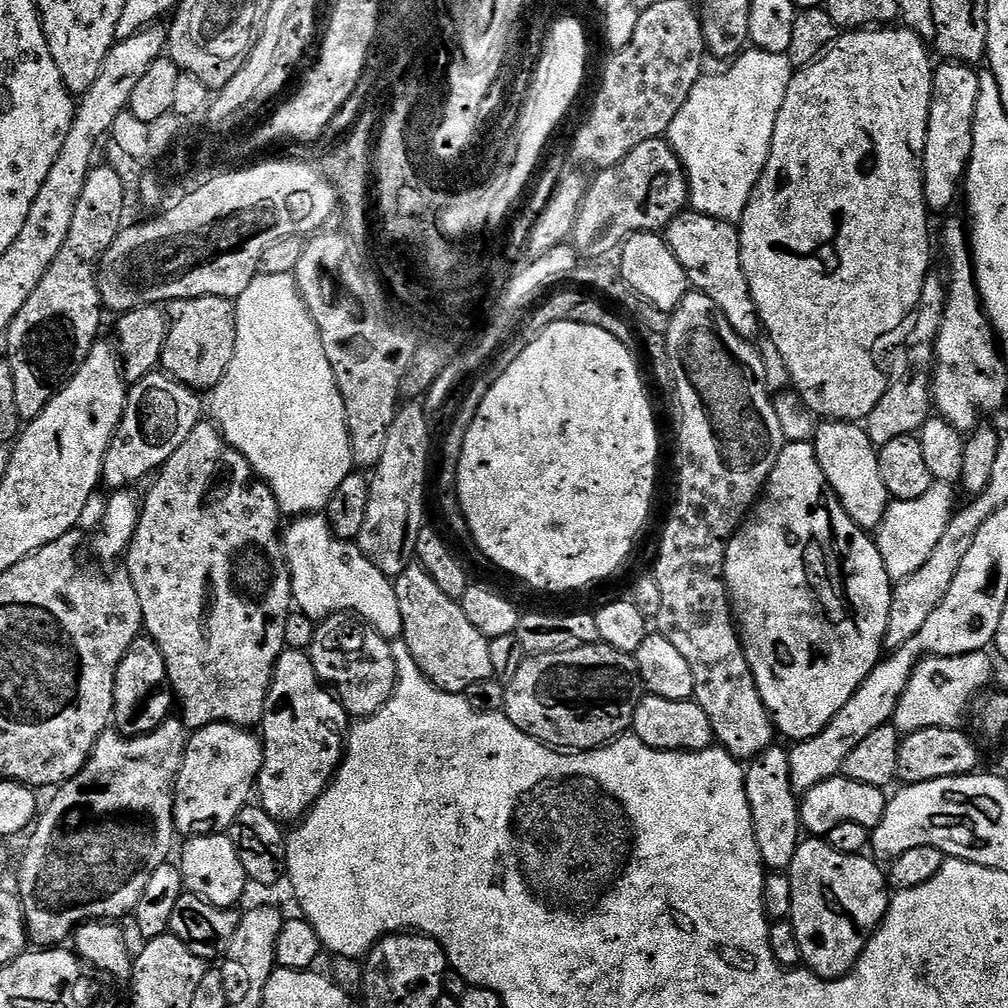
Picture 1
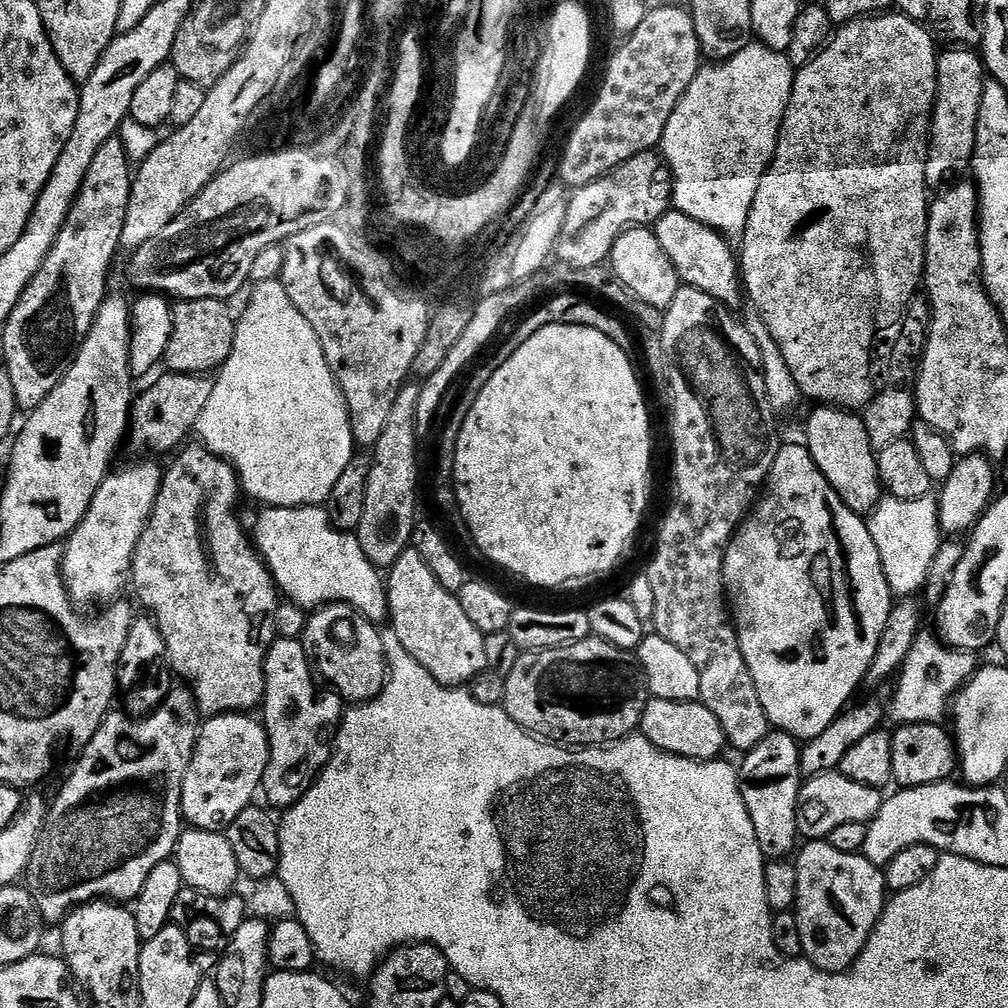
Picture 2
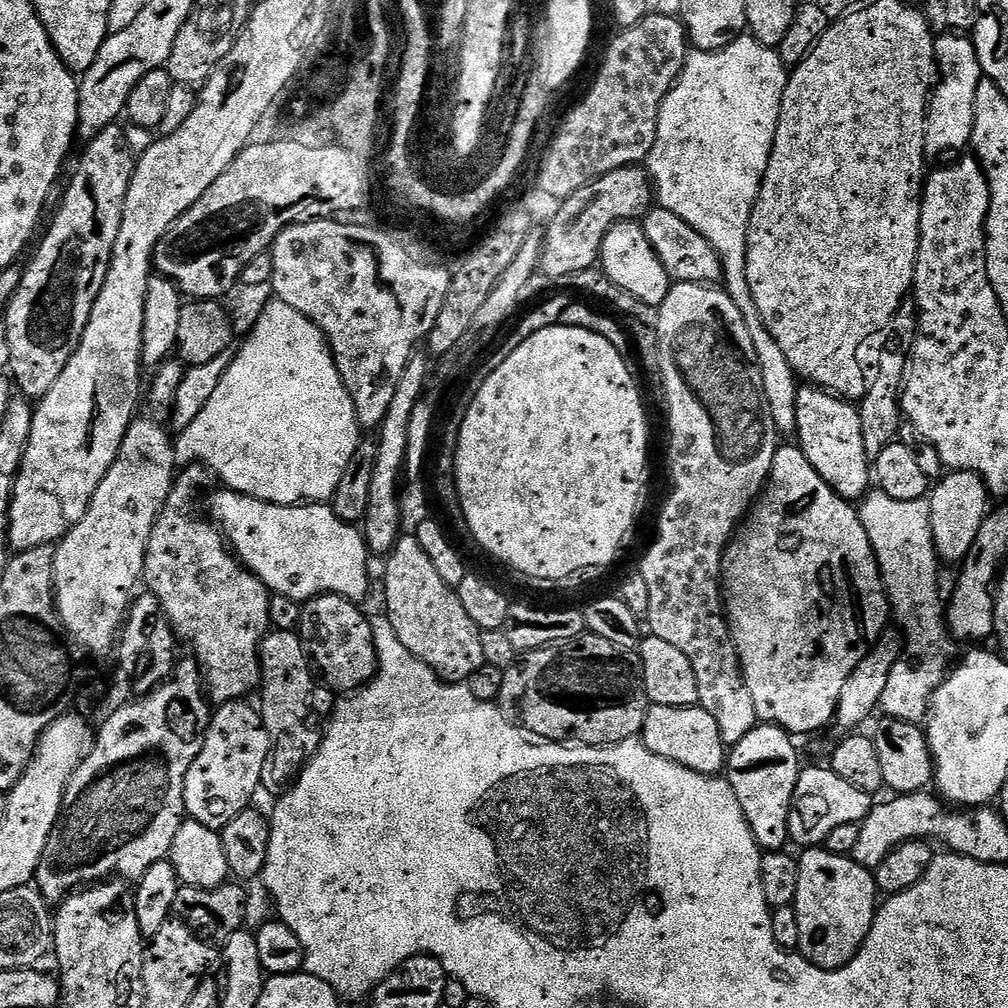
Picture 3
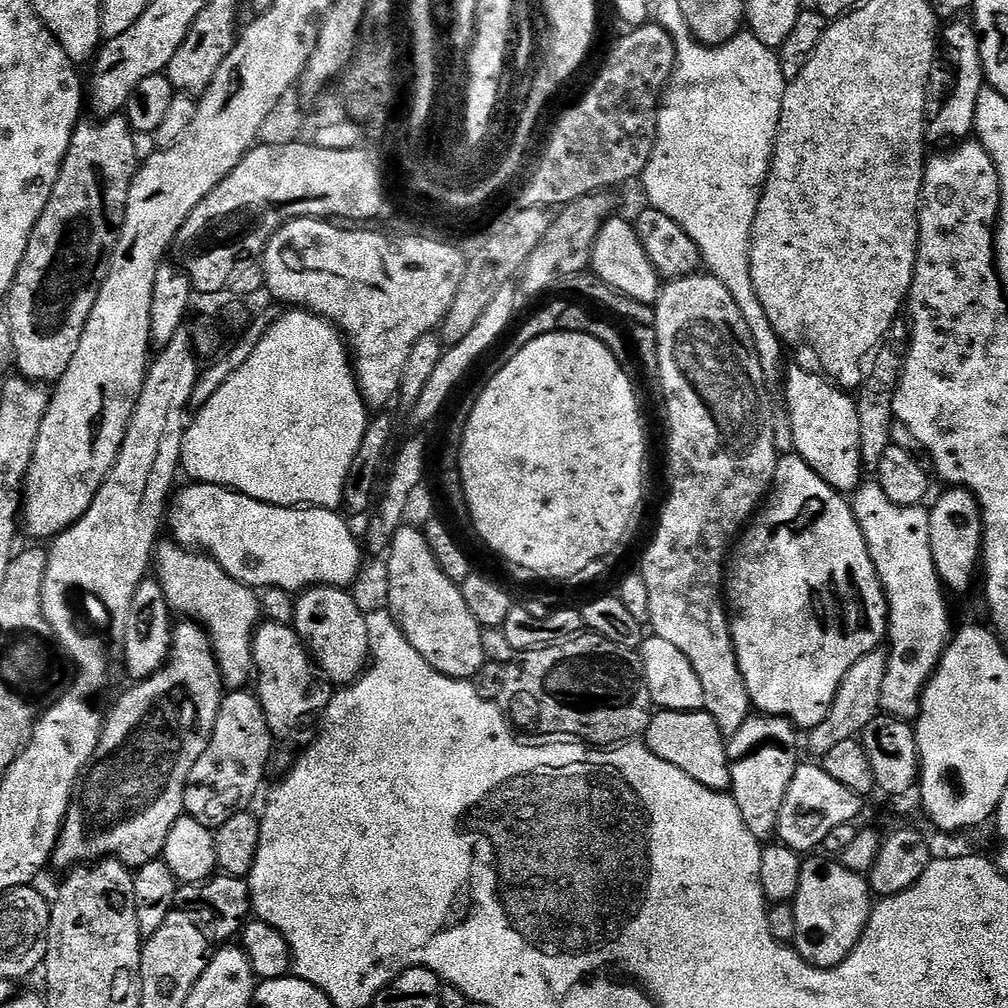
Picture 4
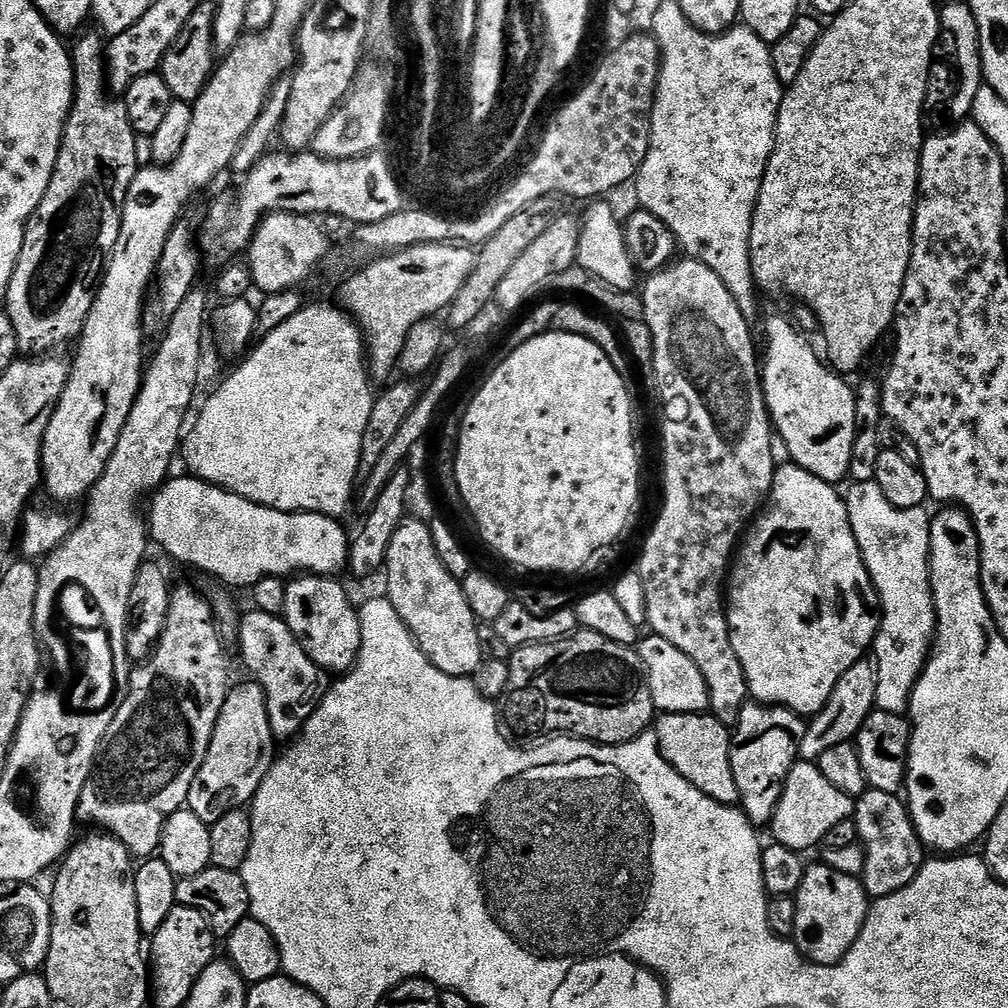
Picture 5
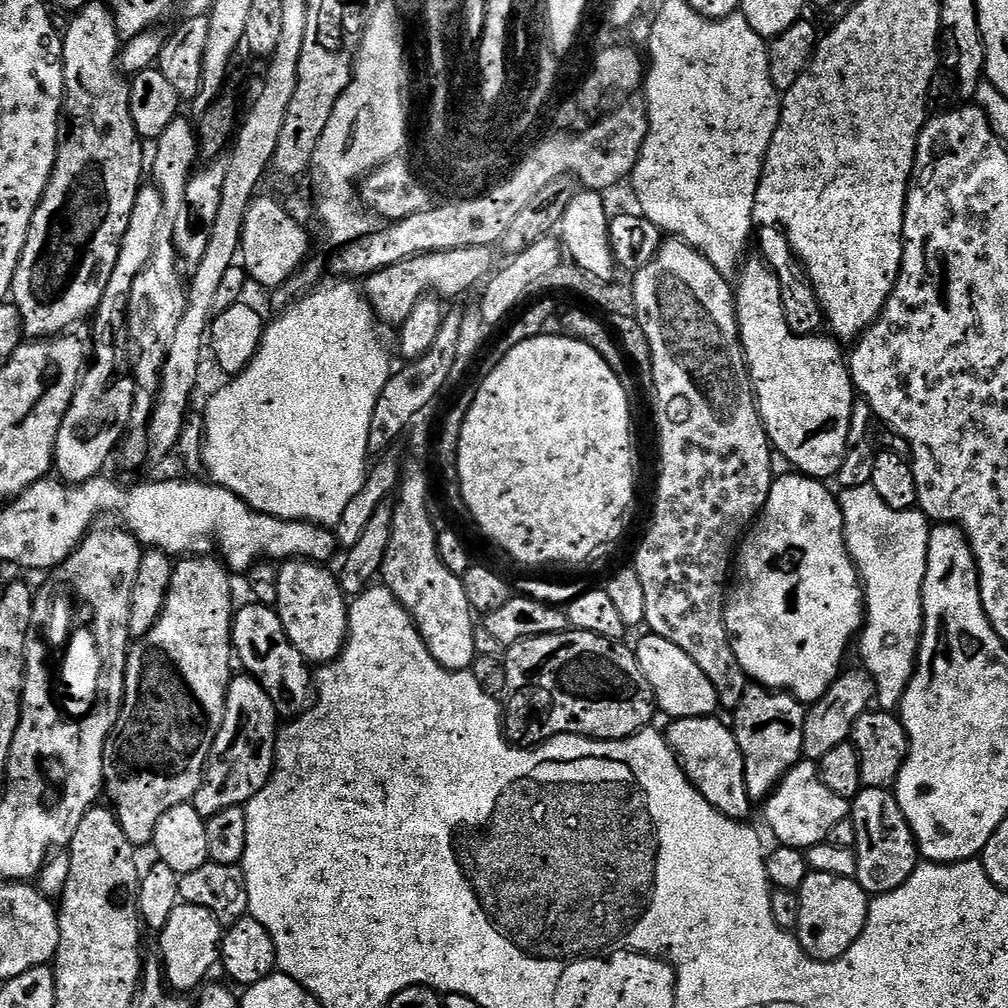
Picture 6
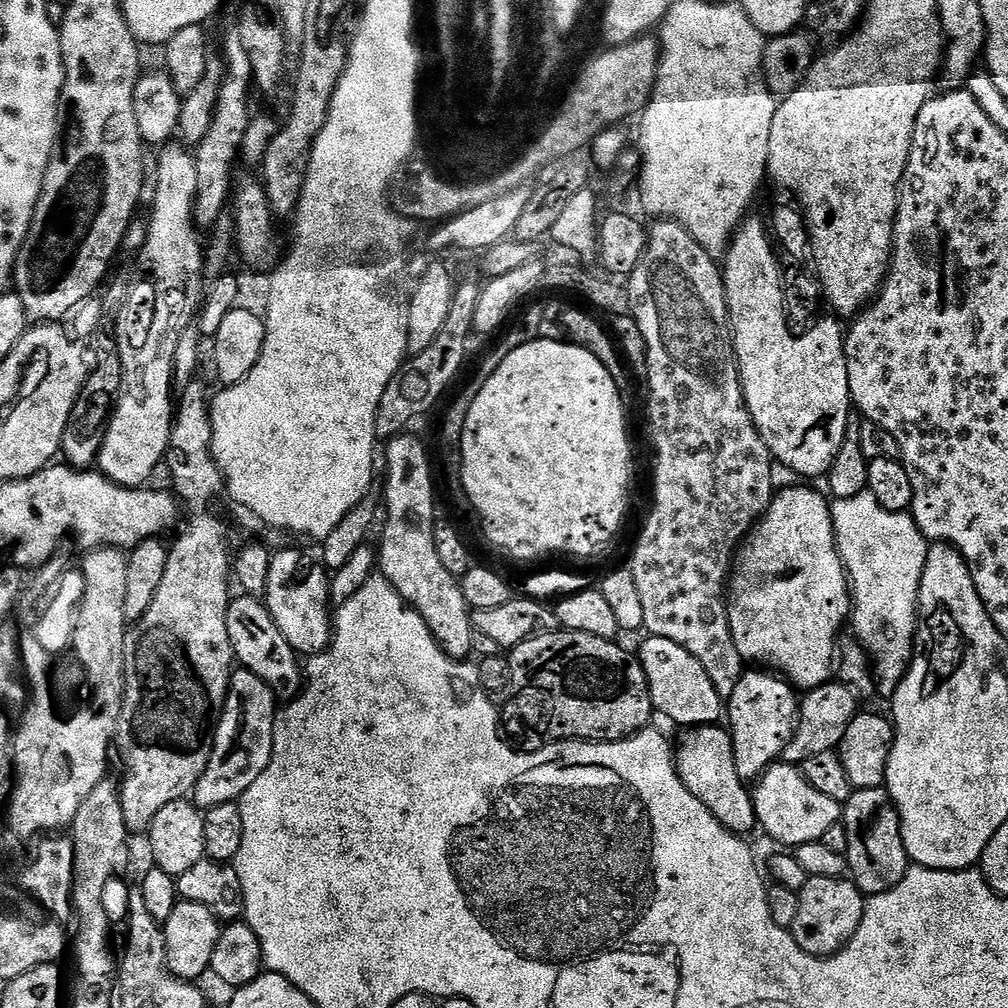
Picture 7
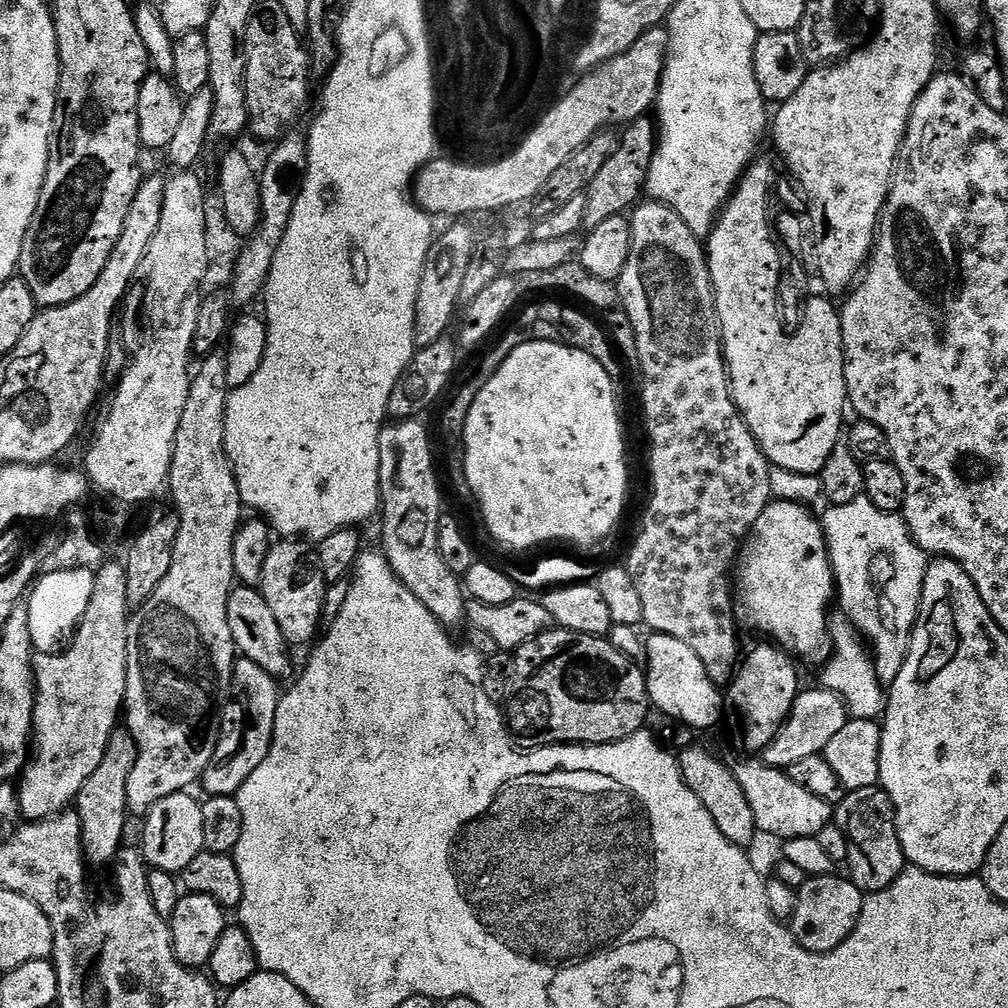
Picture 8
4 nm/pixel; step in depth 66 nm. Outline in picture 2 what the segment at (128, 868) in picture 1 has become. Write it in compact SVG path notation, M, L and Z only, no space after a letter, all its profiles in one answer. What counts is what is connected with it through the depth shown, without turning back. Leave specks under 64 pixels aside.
M176 686L173 687L166 699L154 709L150 716L129 718L124 714L119 715L109 715L102 727L94 734L92 741L83 749L84 757L77 762L76 769L72 772L72 777L61 786L60 793L56 796L56 801L50 804L47 809L44 818L44 829L40 831L40 837L34 846L34 854L28 863L26 887L32 896L34 906L40 911L41 920L49 925L59 925L72 909L80 907L81 904L89 904L91 900L135 901L136 895L142 890L142 886L146 886L146 878L150 878L150 874L154 871L154 866L173 859L176 843L180 841L180 833L182 831L182 813L180 811L182 786L184 785L186 770L192 761L192 752L196 749L196 740L200 737L200 729L202 727L202 717L196 710L196 701L193 700L192 693L187 687Z

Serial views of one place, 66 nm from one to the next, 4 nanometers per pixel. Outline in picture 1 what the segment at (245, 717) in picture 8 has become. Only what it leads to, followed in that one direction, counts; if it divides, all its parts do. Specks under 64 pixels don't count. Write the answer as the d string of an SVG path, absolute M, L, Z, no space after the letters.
M211 724L195 729L189 735L184 761L176 779L174 822L177 833L184 838L227 833L239 812L253 799L263 761L264 746L255 731L242 729L237 724Z

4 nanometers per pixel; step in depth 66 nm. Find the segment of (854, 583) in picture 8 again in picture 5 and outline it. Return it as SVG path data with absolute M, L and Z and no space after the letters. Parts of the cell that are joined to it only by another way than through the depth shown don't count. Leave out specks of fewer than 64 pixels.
M875 480L855 482L851 487L846 492L850 526L880 599L880 629L871 646L871 651L876 652L874 663L878 674L876 708L904 716L936 635L936 607L928 576L930 512L927 507L902 510L890 506Z

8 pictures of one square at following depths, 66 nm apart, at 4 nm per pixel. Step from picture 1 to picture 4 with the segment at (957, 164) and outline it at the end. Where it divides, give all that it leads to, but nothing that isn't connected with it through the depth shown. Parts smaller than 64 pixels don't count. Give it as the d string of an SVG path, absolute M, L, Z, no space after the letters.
M957 18L945 23L942 28L942 40L948 43L948 48L956 52L956 81L952 84L952 93L944 100L944 105L936 112L936 117L931 117L930 123L926 128L926 136L932 140L952 140L948 142L963 142L973 135L974 129L974 106L978 106L978 94L986 87L986 77L984 74L984 63L980 61L980 36L971 23L967 24L967 19Z

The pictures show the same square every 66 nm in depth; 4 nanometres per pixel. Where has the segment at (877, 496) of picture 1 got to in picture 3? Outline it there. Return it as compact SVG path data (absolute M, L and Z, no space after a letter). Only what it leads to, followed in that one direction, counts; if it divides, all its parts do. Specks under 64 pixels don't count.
M815 386L801 387L796 396L796 436L798 447L810 458L810 466L833 490L849 502L863 501L870 491L874 472L862 442L862 418L855 403L841 400L831 392Z

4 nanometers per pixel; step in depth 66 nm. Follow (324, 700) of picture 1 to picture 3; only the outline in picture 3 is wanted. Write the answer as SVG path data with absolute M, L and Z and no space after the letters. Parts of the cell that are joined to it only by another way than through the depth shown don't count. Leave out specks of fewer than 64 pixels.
M269 631L260 646L260 704L258 711L264 728L271 737L272 750L262 766L260 783L263 791L280 794L300 775L301 768L320 744L321 733L316 732L316 719L320 716L320 700L316 697L316 684L312 681L314 668L304 650L304 643L296 632Z

